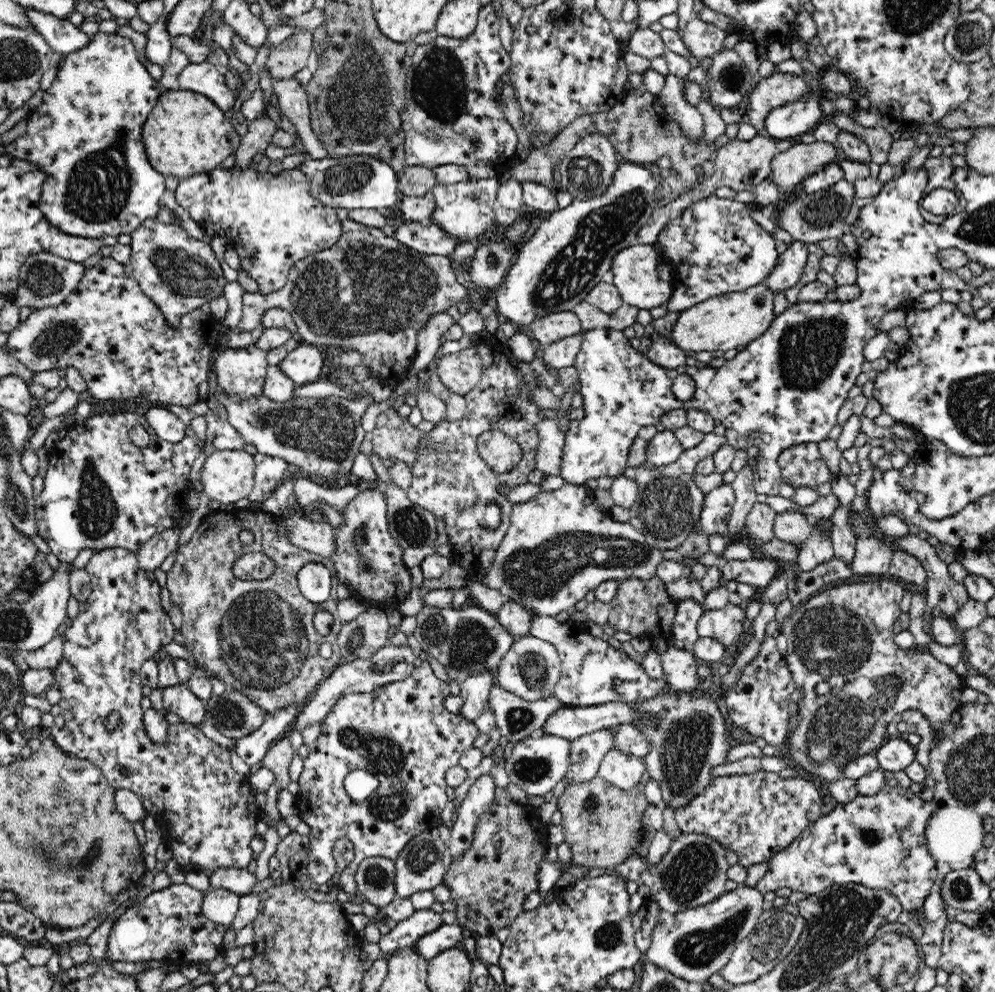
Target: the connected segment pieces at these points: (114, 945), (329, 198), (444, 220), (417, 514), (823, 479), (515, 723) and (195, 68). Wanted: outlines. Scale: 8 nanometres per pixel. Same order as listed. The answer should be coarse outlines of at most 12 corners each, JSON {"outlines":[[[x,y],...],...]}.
{"outlines":[[[171,884],[115,920],[107,961],[177,968],[225,952],[205,892]],[[368,155],[299,166],[332,208],[398,202],[397,172]],[[498,178],[437,184],[429,220],[456,242],[498,226]],[[395,482],[383,489],[386,527],[403,549],[432,546],[436,517]],[[816,442],[780,454],[784,484],[817,491],[837,474]],[[492,682],[487,700],[502,737],[521,740],[562,708],[528,702]],[[189,62],[182,90],[210,98],[229,118],[235,94],[221,67]]]}

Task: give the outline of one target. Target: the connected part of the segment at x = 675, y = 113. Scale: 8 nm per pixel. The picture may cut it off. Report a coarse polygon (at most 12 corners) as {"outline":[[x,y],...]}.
{"outline":[[670,72],[656,95],[668,115],[692,140],[704,120],[684,94],[689,80]]}

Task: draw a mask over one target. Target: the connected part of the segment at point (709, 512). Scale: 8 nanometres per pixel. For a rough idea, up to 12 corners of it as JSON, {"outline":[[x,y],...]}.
{"outline":[[724,481],[704,496],[706,535],[726,535],[734,489]]}

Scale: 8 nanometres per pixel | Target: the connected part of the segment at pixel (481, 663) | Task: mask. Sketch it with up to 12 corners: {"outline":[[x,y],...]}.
{"outline":[[483,607],[416,614],[448,678],[497,668],[518,639]]}

